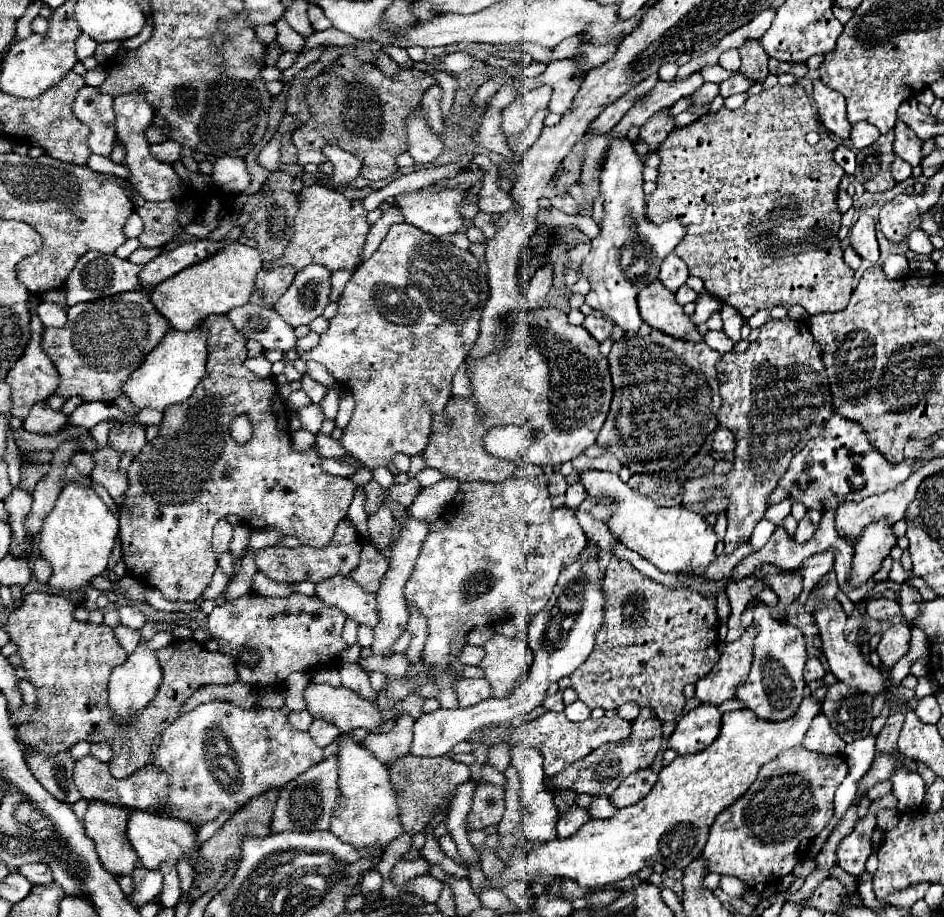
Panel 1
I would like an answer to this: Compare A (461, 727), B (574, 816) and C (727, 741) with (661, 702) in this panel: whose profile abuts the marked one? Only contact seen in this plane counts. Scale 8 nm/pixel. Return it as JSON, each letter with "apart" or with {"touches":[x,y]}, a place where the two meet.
{"A":{"touches":[594,635]},"B":"apart","C":"apart"}

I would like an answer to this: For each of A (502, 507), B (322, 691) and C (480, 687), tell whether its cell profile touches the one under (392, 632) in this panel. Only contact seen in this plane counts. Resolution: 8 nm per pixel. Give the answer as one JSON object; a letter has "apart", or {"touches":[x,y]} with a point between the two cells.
{"A":{"touches":[414,565]},"B":"apart","C":"apart"}

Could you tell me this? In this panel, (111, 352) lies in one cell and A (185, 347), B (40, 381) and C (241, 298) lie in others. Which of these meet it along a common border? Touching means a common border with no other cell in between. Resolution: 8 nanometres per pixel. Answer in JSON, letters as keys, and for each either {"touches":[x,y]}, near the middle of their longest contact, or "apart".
{"A":{"touches":[141,362]},"B":{"touches":[50,360]},"C":{"touches":[158,311]}}

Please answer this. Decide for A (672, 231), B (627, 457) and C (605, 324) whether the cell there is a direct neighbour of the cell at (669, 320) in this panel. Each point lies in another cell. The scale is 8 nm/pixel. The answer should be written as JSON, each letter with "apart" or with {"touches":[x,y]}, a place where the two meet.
{"A":{"touches":[637,303]},"B":{"touches":[669,334]},"C":"apart"}

